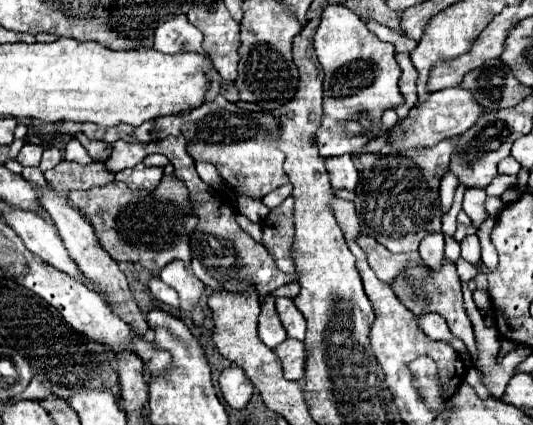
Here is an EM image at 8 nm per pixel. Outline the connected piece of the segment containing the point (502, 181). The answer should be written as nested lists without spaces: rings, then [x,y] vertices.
[[[497,174],[495,180],[485,188],[487,196],[495,196],[499,198],[507,188],[513,188],[517,184],[517,176],[503,176],[503,174]]]

